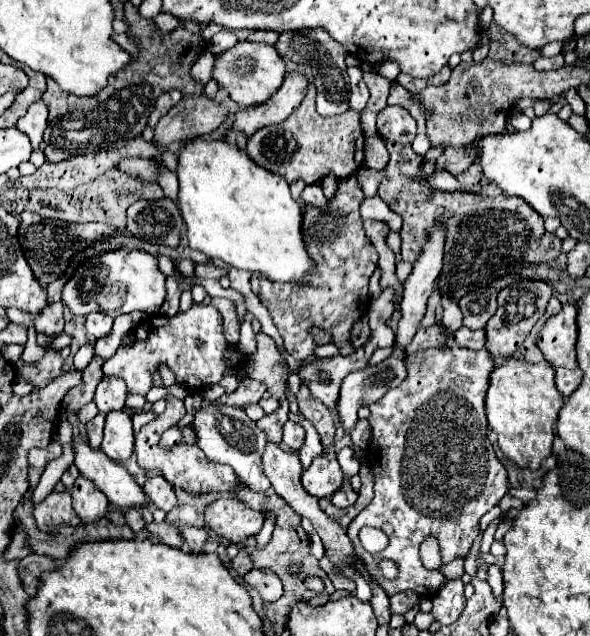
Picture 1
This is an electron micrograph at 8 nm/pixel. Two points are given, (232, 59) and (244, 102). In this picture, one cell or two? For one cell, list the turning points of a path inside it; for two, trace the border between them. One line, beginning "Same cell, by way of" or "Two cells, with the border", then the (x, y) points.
Same cell, by way of (240, 97)

